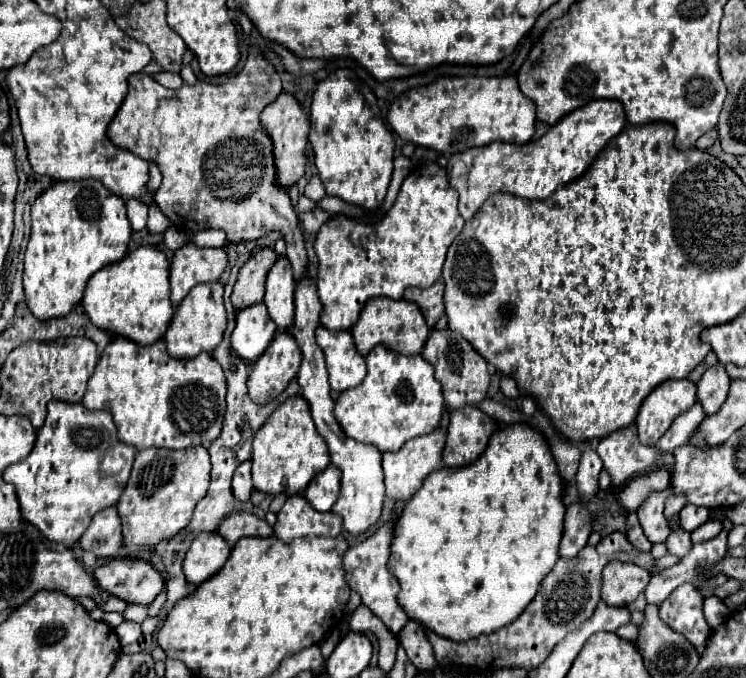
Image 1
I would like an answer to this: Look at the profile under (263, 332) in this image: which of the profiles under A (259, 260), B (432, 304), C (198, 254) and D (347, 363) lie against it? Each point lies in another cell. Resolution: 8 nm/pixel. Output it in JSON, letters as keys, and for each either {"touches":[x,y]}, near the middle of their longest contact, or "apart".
{"A":{"touches":[250,305]},"B":"apart","C":"apart","D":"apart"}

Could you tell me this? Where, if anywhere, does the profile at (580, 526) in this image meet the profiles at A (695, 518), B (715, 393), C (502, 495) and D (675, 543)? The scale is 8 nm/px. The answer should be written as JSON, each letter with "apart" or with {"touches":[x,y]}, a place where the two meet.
{"A":"apart","B":"apart","C":{"touches":[562,532]},"D":"apart"}

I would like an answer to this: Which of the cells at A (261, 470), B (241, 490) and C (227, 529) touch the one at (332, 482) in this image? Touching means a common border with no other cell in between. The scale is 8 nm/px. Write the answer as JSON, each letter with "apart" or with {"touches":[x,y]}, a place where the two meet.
{"A":{"touches":[314,477]},"B":"apart","C":"apart"}

